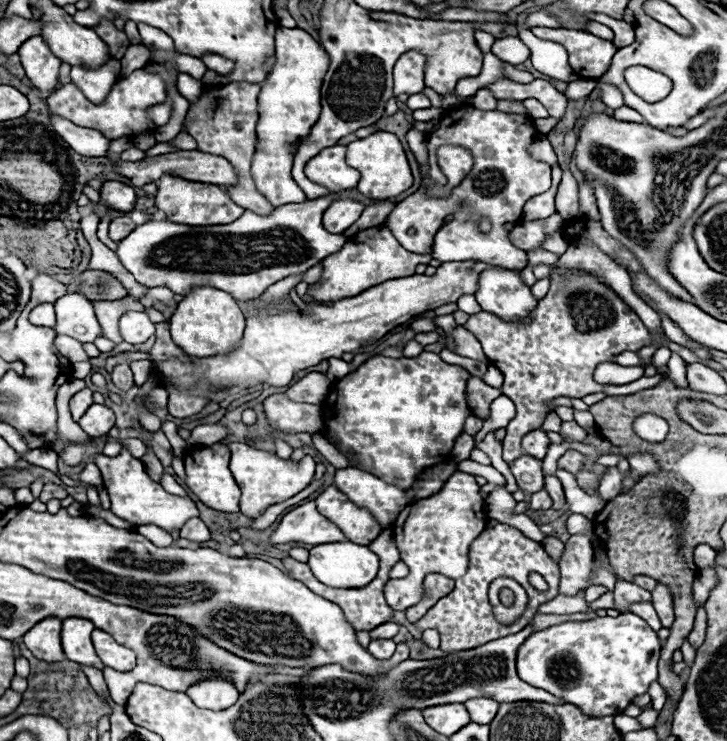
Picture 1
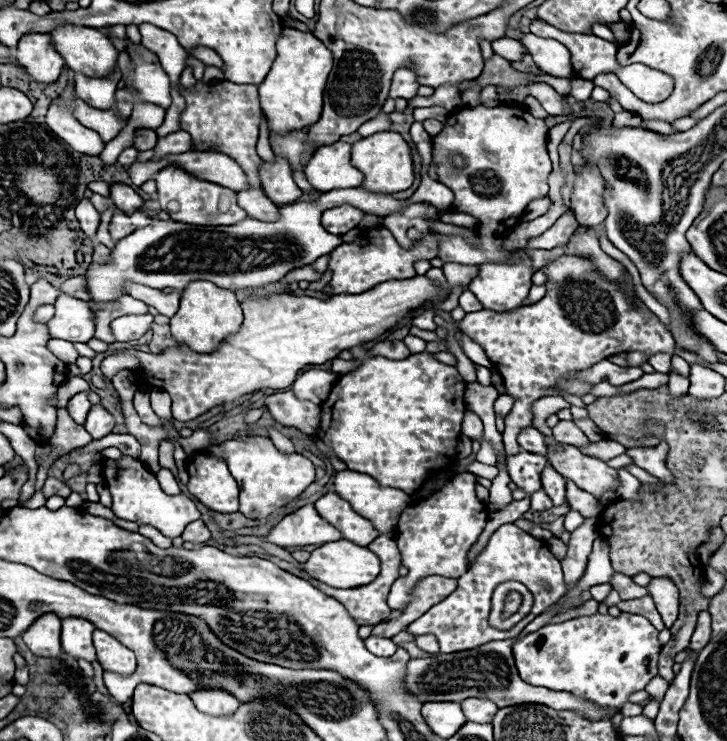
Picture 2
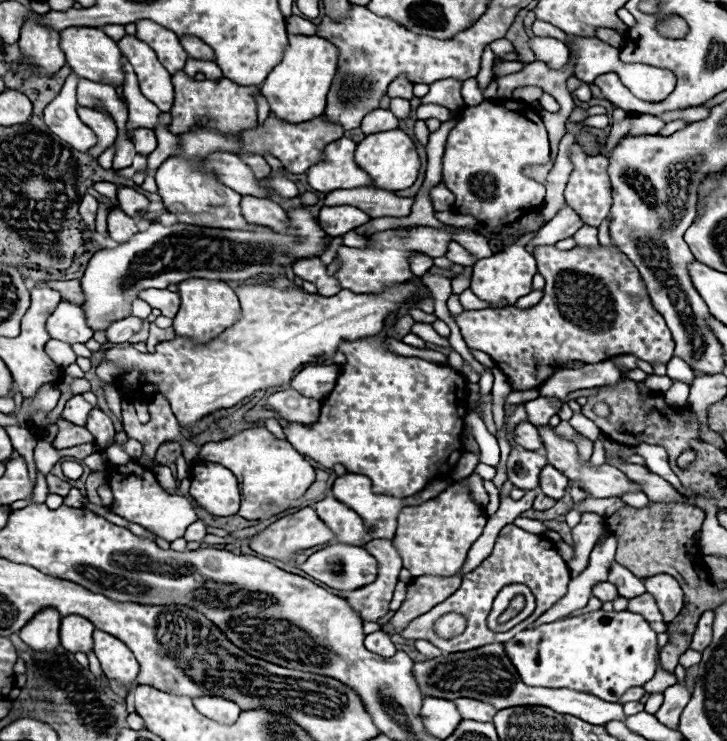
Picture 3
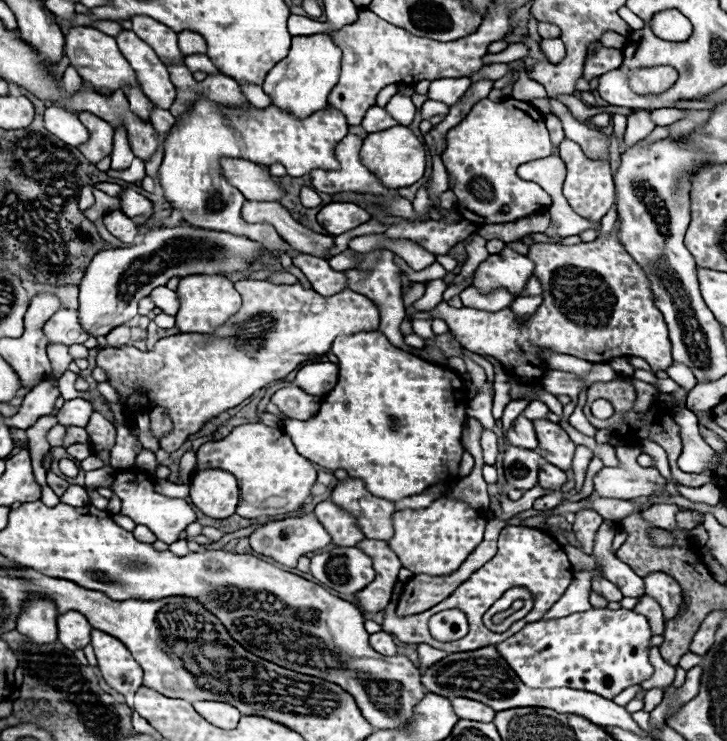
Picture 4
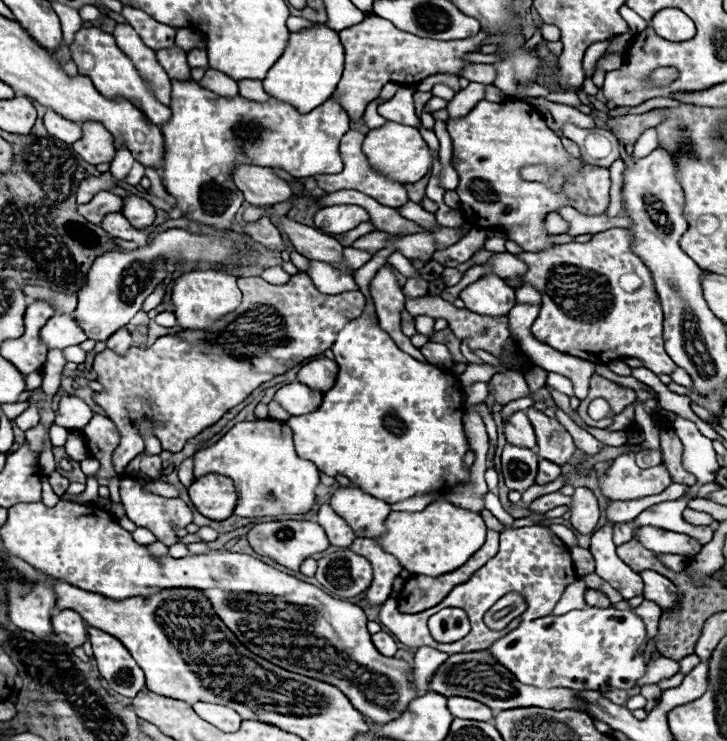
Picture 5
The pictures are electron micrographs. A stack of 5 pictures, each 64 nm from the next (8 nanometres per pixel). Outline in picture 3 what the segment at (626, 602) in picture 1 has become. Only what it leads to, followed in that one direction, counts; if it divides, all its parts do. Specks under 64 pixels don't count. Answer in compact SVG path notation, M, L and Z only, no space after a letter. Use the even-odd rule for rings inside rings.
M616 562L610 568L608 582L612 582L618 588L618 594L624 598L636 598L636 596L646 592L640 578L636 578L630 570L624 570L624 566L620 566Z

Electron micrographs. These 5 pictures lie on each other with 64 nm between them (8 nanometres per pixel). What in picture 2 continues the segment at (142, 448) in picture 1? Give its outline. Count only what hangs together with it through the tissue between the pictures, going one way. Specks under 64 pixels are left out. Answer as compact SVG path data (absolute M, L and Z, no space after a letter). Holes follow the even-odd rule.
M109 434L102 439L92 440L90 444L82 446L82 448L76 448L74 452L102 452L104 448L117 447L126 456L132 456L132 458L138 458L140 456L140 442L136 440L130 434Z

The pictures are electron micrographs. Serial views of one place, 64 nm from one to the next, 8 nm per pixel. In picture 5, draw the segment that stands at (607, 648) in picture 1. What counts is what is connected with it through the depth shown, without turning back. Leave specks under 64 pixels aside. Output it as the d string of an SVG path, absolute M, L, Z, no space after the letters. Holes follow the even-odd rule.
M586 608L572 610L564 616L520 622L516 630L494 642L488 650L492 650L492 656L502 662L502 666L508 666L522 684L612 692L634 688L638 678L646 674L646 658L640 648L644 642L646 626L634 612Z

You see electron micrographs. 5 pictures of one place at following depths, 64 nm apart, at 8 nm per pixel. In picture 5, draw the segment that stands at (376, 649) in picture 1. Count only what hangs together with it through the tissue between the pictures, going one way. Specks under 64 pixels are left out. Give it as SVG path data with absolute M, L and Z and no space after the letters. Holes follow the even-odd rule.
M388 632L372 634L372 642L374 642L374 646L380 650L380 654L384 654L384 656L394 656L394 652L398 650L398 648L396 648L396 640L394 640Z

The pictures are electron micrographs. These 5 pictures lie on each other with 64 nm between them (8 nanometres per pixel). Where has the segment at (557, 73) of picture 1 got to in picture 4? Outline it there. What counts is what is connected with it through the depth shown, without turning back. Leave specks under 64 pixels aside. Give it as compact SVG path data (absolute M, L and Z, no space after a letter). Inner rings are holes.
M542 38L540 40L540 50L548 58L548 62L552 62L552 64L562 62L564 56L566 56L564 42L560 38Z

